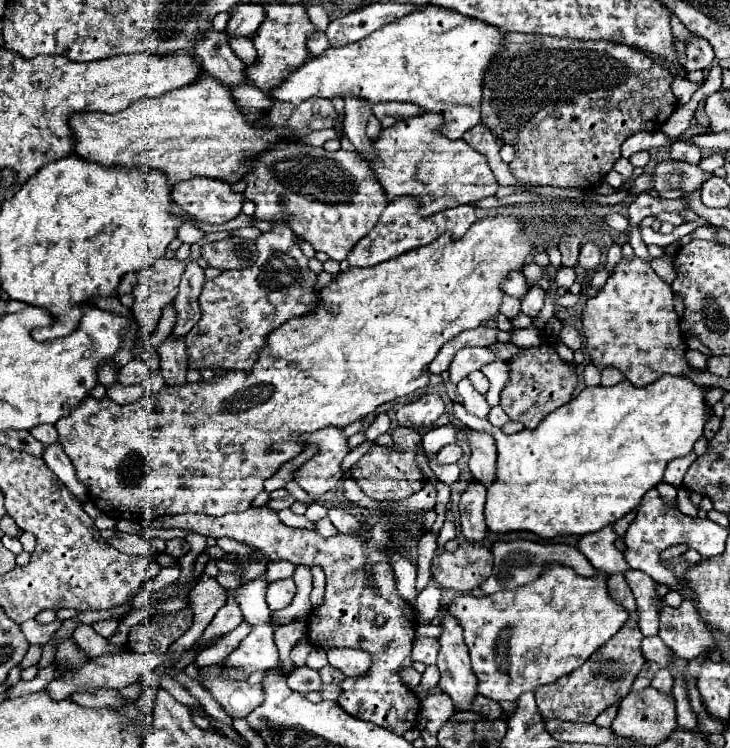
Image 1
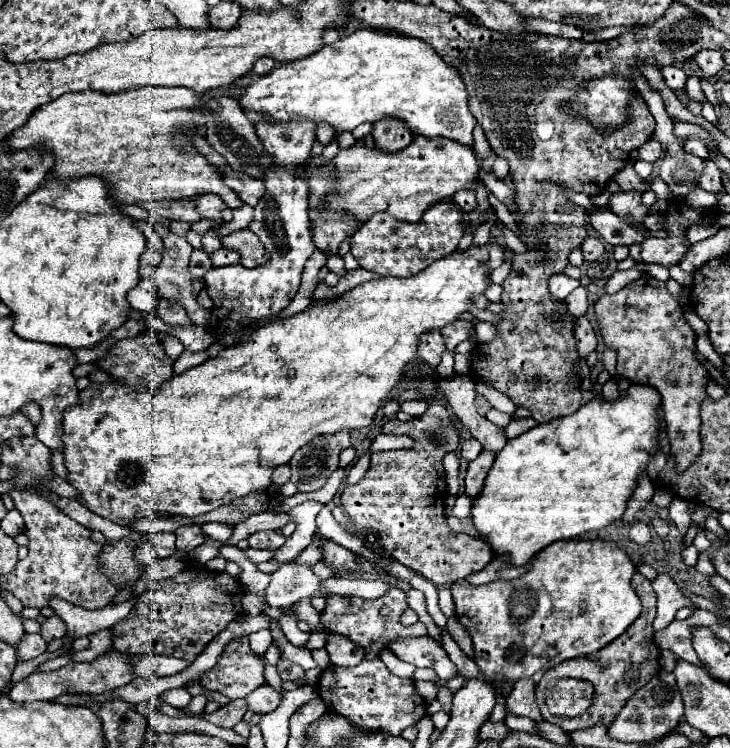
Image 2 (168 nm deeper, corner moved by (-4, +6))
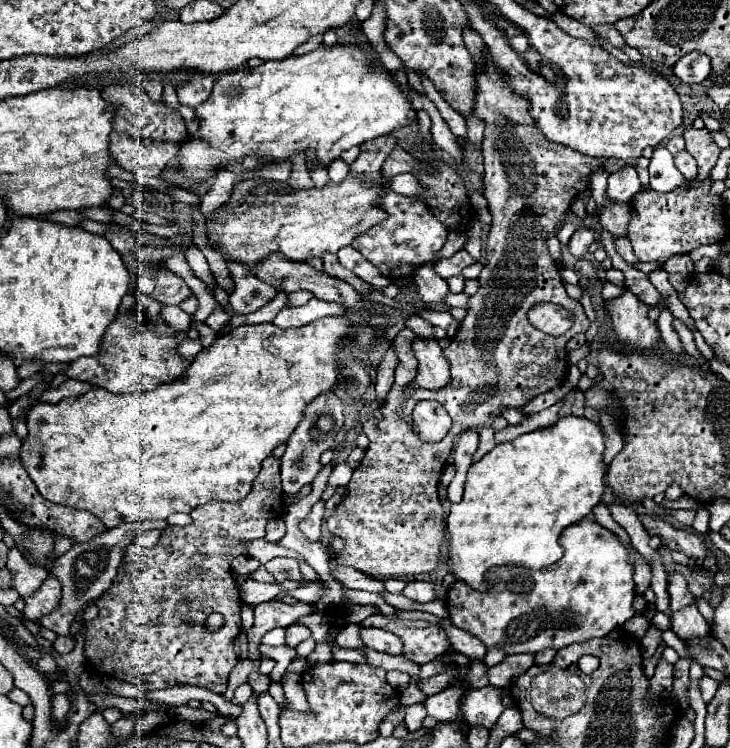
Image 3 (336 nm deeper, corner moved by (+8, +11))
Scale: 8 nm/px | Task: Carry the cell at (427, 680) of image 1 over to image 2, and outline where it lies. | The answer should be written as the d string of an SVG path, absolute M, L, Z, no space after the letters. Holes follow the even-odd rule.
M416 682L414 688L416 688L416 692L418 692L426 702L434 700L436 694L438 694L438 688L436 688L432 682Z

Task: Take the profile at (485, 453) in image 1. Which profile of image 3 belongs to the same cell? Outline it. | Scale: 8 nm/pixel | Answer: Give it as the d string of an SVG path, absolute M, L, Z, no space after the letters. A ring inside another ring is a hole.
M418 337L418 341L414 343L414 355L418 359L418 375L414 379L412 385L416 387L426 387L426 389L444 389L450 383L450 363L444 357L440 345L436 339L428 339L422 341L422 337Z

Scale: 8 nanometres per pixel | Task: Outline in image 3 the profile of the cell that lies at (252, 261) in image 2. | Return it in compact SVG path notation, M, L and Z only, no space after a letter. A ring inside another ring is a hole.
M276 251L276 253L270 253L266 259L254 263L252 273L254 273L260 281L264 281L264 283L268 283L268 285L274 285L276 289L284 289L284 291L288 291L288 293L298 291L298 289L308 289L308 291L312 291L318 299L336 301L336 303L346 305L348 309L362 309L362 307L364 307L364 303L360 301L356 289L352 289L352 285L348 285L346 281L336 279L336 277L328 275L326 271L318 271L318 269L314 269L312 265L308 265L308 263L304 263L304 261L290 261L290 259L286 259L286 257L284 257L282 253L278 253L278 251Z

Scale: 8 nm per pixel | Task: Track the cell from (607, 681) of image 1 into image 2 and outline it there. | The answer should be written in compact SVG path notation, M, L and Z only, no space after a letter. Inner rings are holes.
M640 572L634 574L632 586L634 586L636 594L640 596L644 608L642 608L640 618L624 632L624 638L616 638L616 642L610 642L608 646L604 646L604 650L600 650L600 654L592 654L592 658L572 658L568 662L562 662L560 666L554 666L536 684L536 702L546 720L550 720L552 716L544 702L544 692L552 682L556 682L556 678L562 678L562 676L584 678L584 680L592 682L592 686L596 686L596 698L594 698L592 706L588 708L588 712L584 712L582 716L572 718L572 720L554 718L552 724L560 726L564 732L584 730L584 728L590 728L596 724L610 726L612 720L616 720L616 714L620 714L622 706L628 702L628 698L632 698L632 694L636 694L636 690L640 690L640 686L644 686L648 680L654 678L654 674L660 672L660 664L658 664L660 650L654 646L654 634L652 634L652 622L656 618L656 594L652 590L652 584ZM652 652L654 652L654 674L652 674Z

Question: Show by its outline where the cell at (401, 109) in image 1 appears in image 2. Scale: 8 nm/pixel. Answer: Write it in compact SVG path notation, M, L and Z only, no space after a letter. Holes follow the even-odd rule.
M384 118L380 122L376 122L374 130L374 142L376 146L380 146L382 150L404 150L404 146L408 146L408 142L412 142L412 134L410 130L404 126L404 122L396 120L396 118Z

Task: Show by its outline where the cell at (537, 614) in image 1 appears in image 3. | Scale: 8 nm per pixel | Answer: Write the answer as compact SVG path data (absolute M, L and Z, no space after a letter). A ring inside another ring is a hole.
M582 519L566 527L560 535L564 555L560 561L544 569L528 567L494 567L486 573L488 589L476 591L464 581L456 581L446 593L446 607L456 627L468 631L486 649L502 649L504 653L538 653L544 649L562 649L572 643L606 637L610 631L622 627L632 615L634 581L632 565L626 561L626 549L618 537L592 519Z

